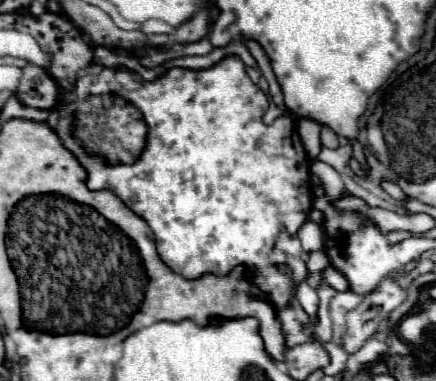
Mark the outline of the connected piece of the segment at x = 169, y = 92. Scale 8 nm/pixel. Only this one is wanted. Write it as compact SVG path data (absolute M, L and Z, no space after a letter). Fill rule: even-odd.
M226 56L212 68L206 70L182 70L172 68L152 82L142 82L134 92L124 90L116 78L114 68L104 68L98 76L84 74L76 82L76 94L80 96L60 118L56 132L62 144L74 152L80 164L88 172L90 190L112 190L130 210L148 222L154 232L156 248L160 258L180 276L198 278L206 272L228 274L234 266L246 264L258 274L254 282L262 288L268 300L282 308L290 300L290 284L286 278L286 268L276 268L268 262L268 252L274 248L278 234L286 230L296 236L298 230L312 210L312 184L310 180L310 160L298 136L296 124L288 116L280 116L274 124L266 126L262 116L268 108L268 98L246 74L246 66L238 56ZM94 94L114 94L126 98L136 106L148 126L146 146L142 154L132 164L110 164L106 158L86 150L78 138L74 138L74 114L82 100Z

